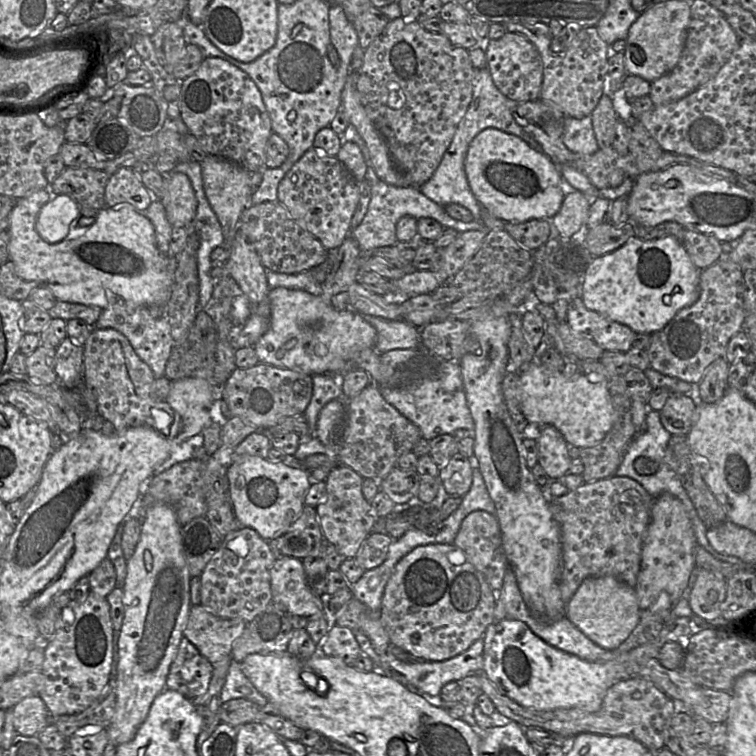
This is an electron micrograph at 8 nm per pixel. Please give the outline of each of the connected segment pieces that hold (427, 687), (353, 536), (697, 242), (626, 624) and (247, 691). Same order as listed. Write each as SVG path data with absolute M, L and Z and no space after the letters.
M483 636L475 641L467 650L461 654L448 660L439 662L424 660L403 662L393 655L391 649L391 653L388 653L387 657L387 663L391 667L391 672L389 673L388 677L396 680L402 685L413 685L422 692L429 695L440 696L442 687L448 682L458 682L467 675L483 672L483 650Z
M338 464L329 472L326 498L316 507L324 540L345 558L355 558L366 538L373 532L377 515L362 492L363 477L352 468Z
M686 230L682 243L699 270L711 266L724 256L724 244L712 235Z
M613 576L588 577L567 602L565 617L594 643L607 650L614 650L639 623L641 609L635 588Z
M231 661L227 672L226 680L221 690L221 702L231 699L245 698L258 706L264 707L267 699L254 687L251 681L241 670L241 663Z

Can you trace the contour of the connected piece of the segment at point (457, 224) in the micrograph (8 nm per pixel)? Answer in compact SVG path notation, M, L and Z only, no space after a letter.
M349 124L343 134L339 136L342 137L343 142L354 142L359 146L367 165L367 173L365 179L369 182L371 187L371 200L362 222L359 226L357 226L355 229L352 229L350 232L351 236L358 242L363 253L372 253L379 247L395 245L397 243L396 225L398 221L406 215L412 216L417 220L426 217L435 219L445 229L454 229L458 233L470 230L486 229L485 225L482 224L481 221L473 220L471 222L463 222L452 218L446 213L443 206L437 204L436 202L425 196L420 191L419 187L396 187L381 180L377 176L373 168L365 141L358 134L356 128L352 124Z

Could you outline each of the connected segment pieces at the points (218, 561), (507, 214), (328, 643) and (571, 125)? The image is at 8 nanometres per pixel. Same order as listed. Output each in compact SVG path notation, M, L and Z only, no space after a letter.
M240 525L222 543L200 576L201 604L215 615L250 622L272 602L270 569L276 560L268 541Z
M486 128L472 140L465 158L465 173L479 204L504 222L550 219L560 210L565 197L558 166L521 138L496 128Z
M336 624L330 626L321 651L325 656L339 658L349 666L362 654L352 630Z
M592 116L580 119L566 117L563 143L573 153L591 155L597 152L600 148L595 137Z

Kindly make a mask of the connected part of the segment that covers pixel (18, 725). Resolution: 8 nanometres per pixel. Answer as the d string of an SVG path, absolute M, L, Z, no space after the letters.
M28 696L12 708L12 723L18 734L36 736L50 722L51 715L38 696Z

